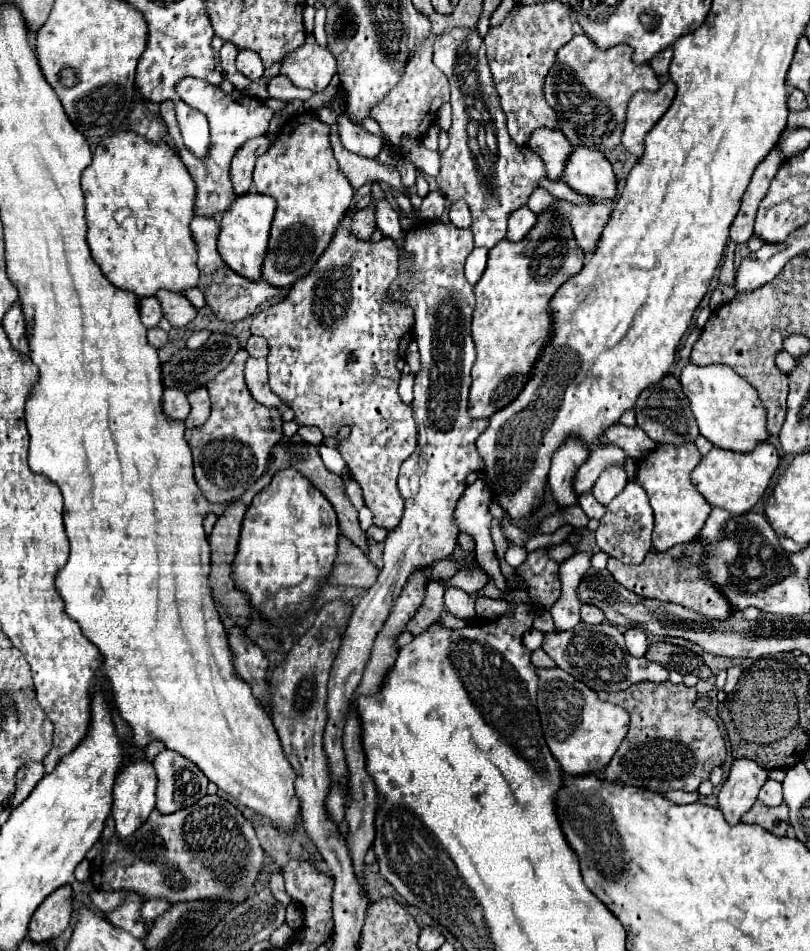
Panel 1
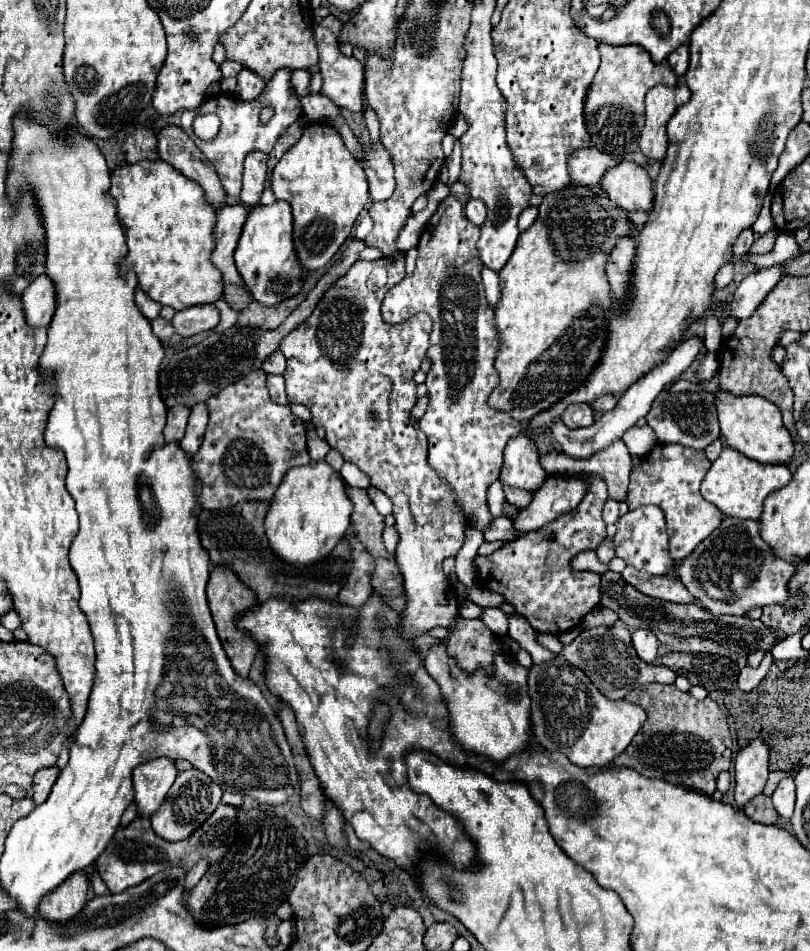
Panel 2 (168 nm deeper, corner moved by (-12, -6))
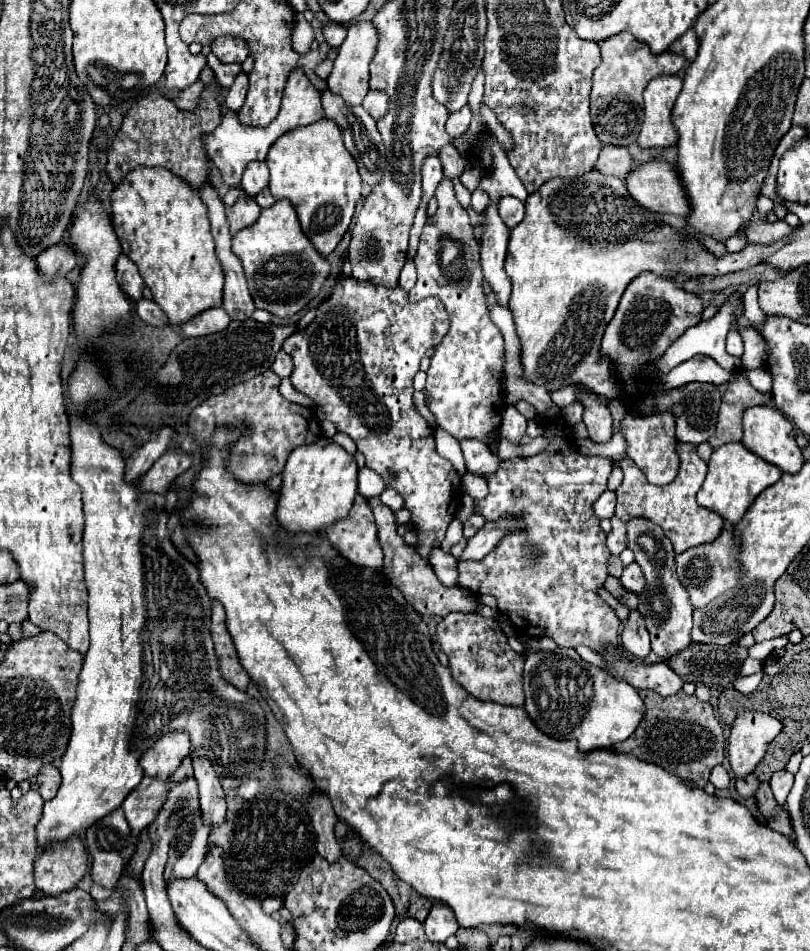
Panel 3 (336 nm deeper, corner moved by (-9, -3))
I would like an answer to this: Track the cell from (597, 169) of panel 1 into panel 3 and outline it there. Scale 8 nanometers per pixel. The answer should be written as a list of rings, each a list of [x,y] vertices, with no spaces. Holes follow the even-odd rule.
[[[655,160],[641,164],[625,180],[629,194],[647,210],[689,216],[691,206],[675,164]]]

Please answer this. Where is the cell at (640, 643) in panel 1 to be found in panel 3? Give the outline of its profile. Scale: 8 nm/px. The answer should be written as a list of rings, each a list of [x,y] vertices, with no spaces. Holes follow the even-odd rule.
[[[637,612],[629,614],[629,620],[621,632],[621,644],[635,658],[645,658],[651,652],[649,634],[645,632],[645,624],[641,624],[641,616],[637,616]]]

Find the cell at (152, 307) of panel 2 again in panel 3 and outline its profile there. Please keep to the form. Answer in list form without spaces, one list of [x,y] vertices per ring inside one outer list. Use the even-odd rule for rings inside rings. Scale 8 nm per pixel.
[[[121,254],[117,258],[117,262],[115,262],[115,272],[117,272],[117,282],[125,290],[125,294],[135,302],[141,300],[141,296],[143,296],[143,280],[141,280],[139,270],[133,264],[133,260],[129,260],[129,256]]]

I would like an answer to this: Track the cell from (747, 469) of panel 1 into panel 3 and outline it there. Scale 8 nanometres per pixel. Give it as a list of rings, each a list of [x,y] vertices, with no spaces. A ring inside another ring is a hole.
[[[741,442],[735,444],[723,444],[719,448],[713,450],[711,460],[707,462],[709,470],[707,470],[707,478],[701,486],[701,490],[697,492],[697,504],[717,512],[723,520],[735,524],[743,518],[745,510],[753,504],[753,500],[771,484],[775,484],[781,478],[781,470],[769,462],[765,462],[763,458],[759,458],[757,454],[749,452]]]

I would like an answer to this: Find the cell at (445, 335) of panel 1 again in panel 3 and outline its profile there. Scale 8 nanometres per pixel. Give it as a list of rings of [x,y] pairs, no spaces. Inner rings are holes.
[[[443,178],[435,190],[435,198],[439,208],[435,216],[427,218],[427,224],[421,234],[419,250],[415,256],[417,266],[417,284],[409,290],[409,300],[423,300],[427,296],[437,296],[445,302],[447,312],[451,316],[451,328],[443,336],[441,344],[435,348],[435,356],[431,358],[431,366],[427,370],[427,406],[437,418],[437,426],[447,430],[457,440],[463,438],[477,438],[485,444],[495,440],[495,432],[501,428],[501,412],[503,412],[503,356],[505,356],[505,342],[501,330],[493,324],[487,308],[487,298],[481,290],[481,264],[479,264],[479,244],[473,236],[473,226],[469,214],[455,198],[453,182]]]

